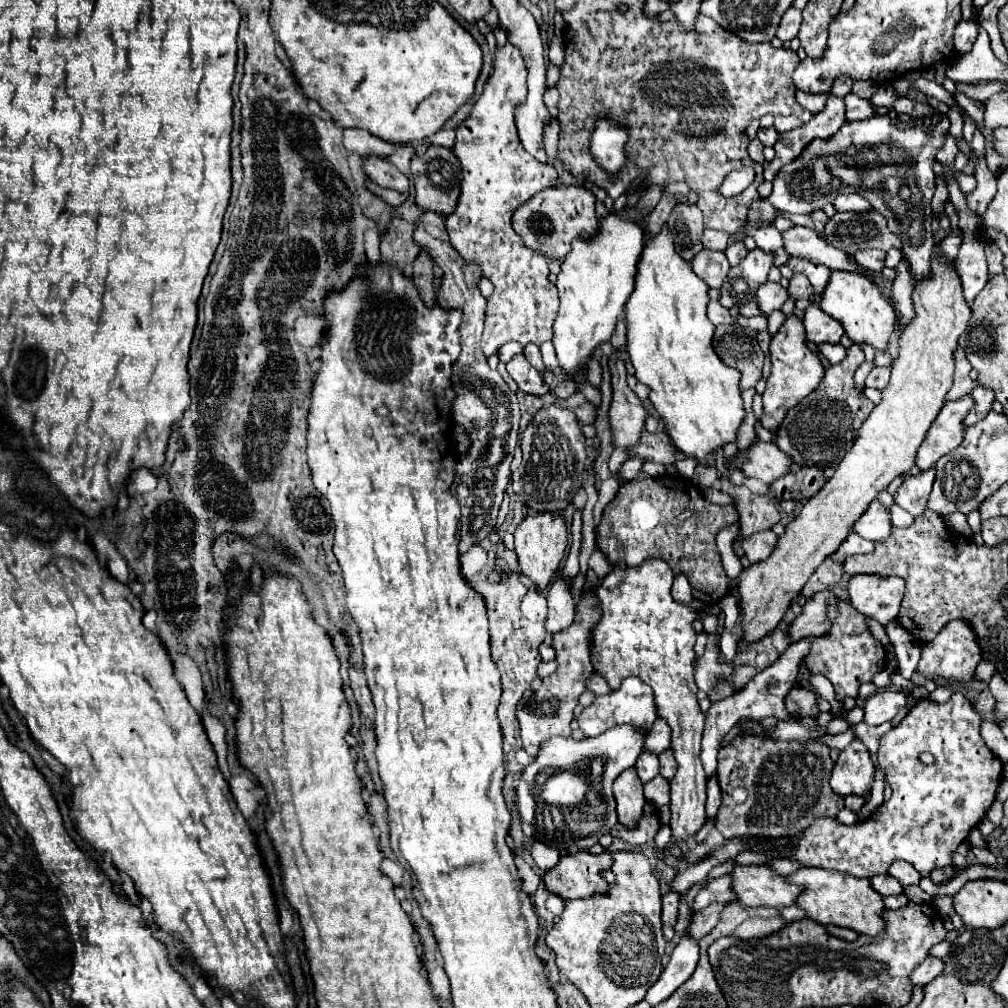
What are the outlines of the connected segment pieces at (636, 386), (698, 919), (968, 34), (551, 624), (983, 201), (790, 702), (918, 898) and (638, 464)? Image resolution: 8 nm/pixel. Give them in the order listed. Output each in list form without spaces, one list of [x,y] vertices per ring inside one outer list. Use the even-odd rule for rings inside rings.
[[[629,375],[629,377],[627,377],[627,383],[629,383],[631,391],[641,399],[641,403],[643,403],[645,407],[649,407],[649,389],[647,389],[647,385],[639,383],[635,375]]]
[[[711,903],[709,907],[701,909],[699,913],[695,913],[691,925],[689,925],[689,933],[695,937],[695,939],[701,939],[703,935],[707,935],[719,921],[719,915],[723,911],[727,903]]]
[[[969,19],[969,21],[959,21],[957,27],[955,27],[955,33],[953,33],[953,43],[955,43],[955,49],[959,53],[969,53],[969,49],[973,47],[975,39],[977,39],[977,33],[979,33],[979,25],[977,21]]]
[[[559,577],[553,583],[553,587],[549,589],[549,595],[547,595],[547,605],[549,605],[549,615],[545,621],[545,629],[551,635],[567,629],[575,621],[575,601],[569,593],[565,579]]]
[[[983,157],[975,161],[975,179],[977,179],[977,187],[973,193],[967,195],[967,205],[973,213],[981,215],[987,209],[987,205],[995,193],[995,177],[987,169]]]
[[[793,687],[789,691],[789,695],[785,697],[787,711],[791,715],[799,715],[799,717],[817,717],[819,715],[817,701],[819,701],[819,695],[809,689],[803,689],[803,687]]]
[[[911,885],[904,888],[903,894],[915,903],[930,903],[932,901],[932,897],[924,892],[918,885]]]
[[[631,457],[631,459],[627,459],[627,463],[621,467],[619,475],[621,475],[623,479],[631,481],[633,477],[637,477],[637,475],[641,473],[641,467],[643,467],[643,463],[645,463],[645,459],[639,459],[639,457]]]

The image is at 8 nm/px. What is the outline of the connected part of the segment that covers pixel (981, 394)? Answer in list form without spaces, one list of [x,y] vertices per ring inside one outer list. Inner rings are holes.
[[[975,387],[971,395],[973,395],[973,399],[975,399],[975,407],[973,407],[973,409],[969,411],[969,415],[965,417],[965,425],[973,425],[973,423],[985,419],[987,413],[991,411],[991,407],[993,407],[993,401],[995,401],[993,389]]]

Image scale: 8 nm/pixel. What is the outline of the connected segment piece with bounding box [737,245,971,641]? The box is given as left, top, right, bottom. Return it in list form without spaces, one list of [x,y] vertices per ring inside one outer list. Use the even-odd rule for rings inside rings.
[[[939,245],[933,247],[929,277],[921,279],[913,289],[913,307],[915,317],[899,335],[899,355],[891,365],[889,385],[883,389],[881,403],[873,407],[871,415],[861,425],[855,445],[841,459],[823,489],[807,499],[801,513],[785,527],[771,557],[743,569],[739,577],[737,595],[743,609],[741,627],[749,641],[759,641],[759,637],[771,633],[779,625],[813,571],[847,539],[853,521],[865,513],[869,503],[887,489],[897,475],[915,467],[917,449],[951,389],[955,367],[953,351],[971,317],[971,307],[963,299],[955,265],[941,255]]]

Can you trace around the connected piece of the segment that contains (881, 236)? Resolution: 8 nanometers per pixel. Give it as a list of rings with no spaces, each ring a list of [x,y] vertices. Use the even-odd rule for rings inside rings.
[[[877,211],[837,213],[825,227],[825,239],[829,241],[829,245],[845,249],[845,253],[849,255],[857,253],[857,249],[863,249],[863,245],[883,251],[889,251],[893,247],[903,251],[901,239],[889,231],[887,219]]]

